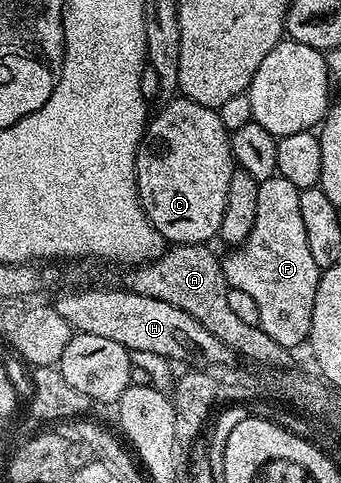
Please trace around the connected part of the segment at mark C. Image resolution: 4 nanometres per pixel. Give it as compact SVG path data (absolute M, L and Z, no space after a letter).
M181 95L175 96L173 101L165 102L161 106L162 110L158 114L149 118L146 133L142 137L142 144L138 147L138 161L134 164L134 169L138 173L138 198L142 200L142 209L146 213L146 218L152 223L156 231L160 231L163 242L176 245L206 245L210 240L215 240L220 231L220 219L224 219L224 203L228 203L228 182L236 168L234 156L230 150L230 130L220 123L220 115L216 109L209 109L200 103L190 101Z

